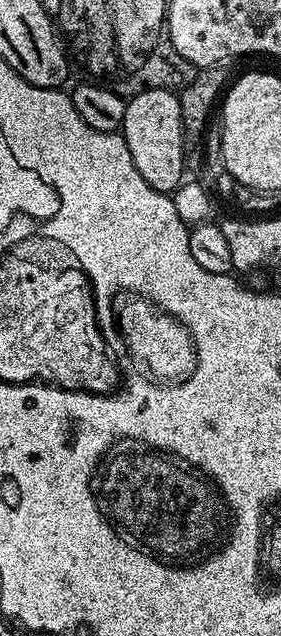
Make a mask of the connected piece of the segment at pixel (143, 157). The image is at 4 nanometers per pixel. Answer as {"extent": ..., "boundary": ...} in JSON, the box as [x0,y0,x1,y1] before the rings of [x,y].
{"extent":[121,90,185,194],"boundary":[[[153,90],[136,93],[127,101],[125,119],[121,130],[129,155],[133,155],[133,167],[141,171],[141,179],[159,193],[174,194],[185,181],[185,152],[181,107],[178,96],[169,90]]]}

